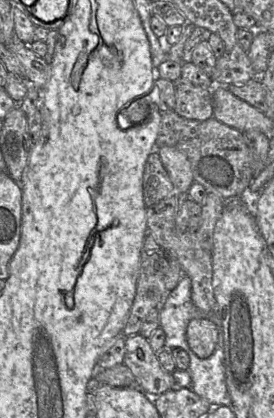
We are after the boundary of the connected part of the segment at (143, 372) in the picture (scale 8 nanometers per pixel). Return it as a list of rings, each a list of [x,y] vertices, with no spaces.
[[[139,333],[125,339],[123,364],[135,376],[136,386],[151,397],[178,388],[172,373],[166,372],[160,365],[157,353],[152,350],[149,340]]]

